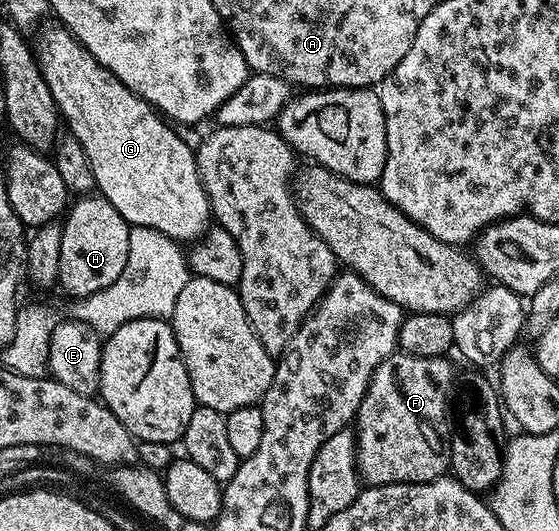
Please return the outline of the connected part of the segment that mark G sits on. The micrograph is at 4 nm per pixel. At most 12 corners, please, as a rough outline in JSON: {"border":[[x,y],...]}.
{"border":[[62,25],[39,68],[98,194],[180,245],[213,216],[193,147]]}

